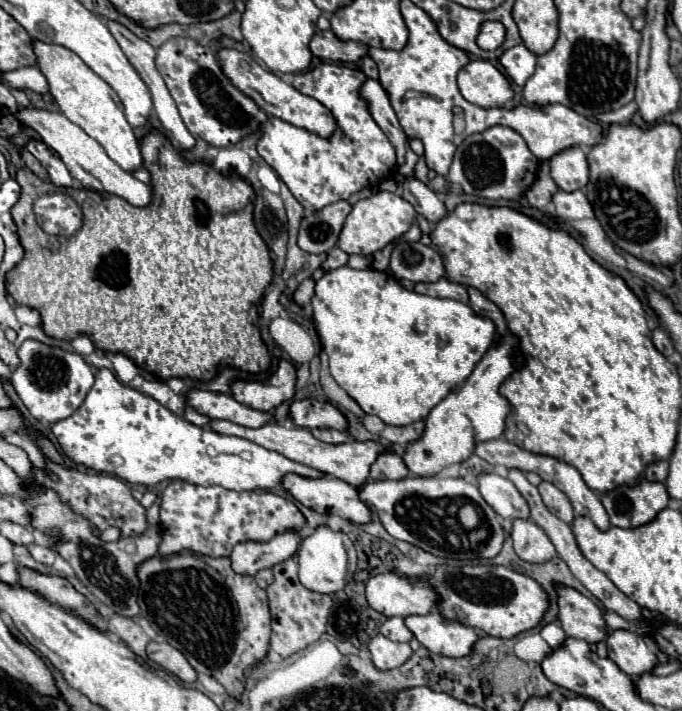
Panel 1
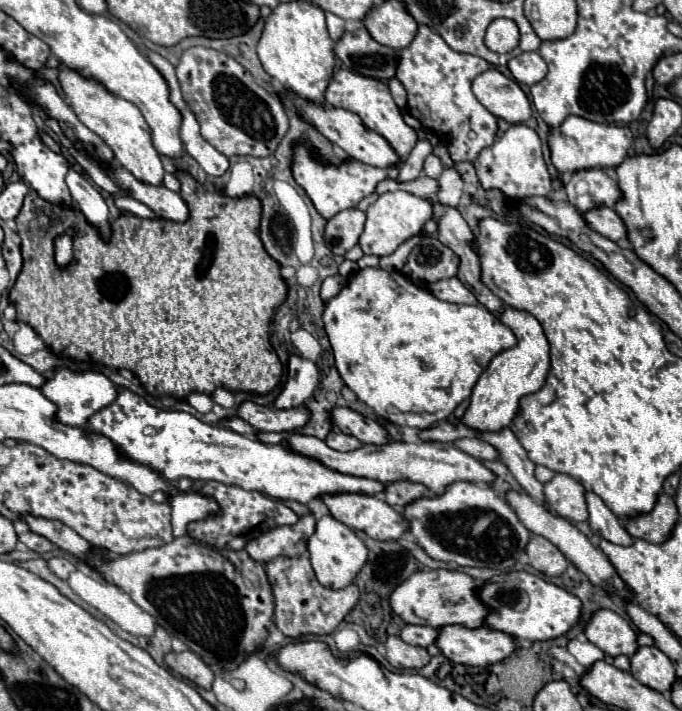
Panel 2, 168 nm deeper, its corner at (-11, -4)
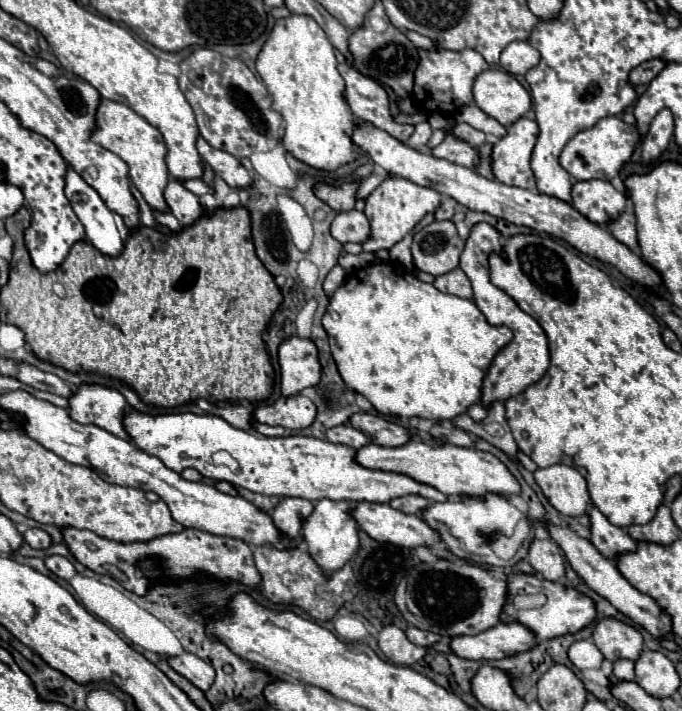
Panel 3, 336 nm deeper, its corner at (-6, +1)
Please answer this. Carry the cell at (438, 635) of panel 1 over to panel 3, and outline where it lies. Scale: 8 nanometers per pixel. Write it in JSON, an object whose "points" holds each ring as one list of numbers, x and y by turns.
{"points":[[498,623,478,635,452,637,450,641,450,649,458,657,474,661,504,659,534,645,534,633,520,623]]}

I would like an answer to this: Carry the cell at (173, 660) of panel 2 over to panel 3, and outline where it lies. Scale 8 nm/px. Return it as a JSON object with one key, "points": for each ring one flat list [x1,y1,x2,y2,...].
{"points":[[184,651,178,657,170,657,168,663,170,663,170,667,174,671,184,675,188,681,192,681,202,691,208,691,210,685,214,683,214,669,212,669,212,665,208,665,206,661,202,661,194,653]]}

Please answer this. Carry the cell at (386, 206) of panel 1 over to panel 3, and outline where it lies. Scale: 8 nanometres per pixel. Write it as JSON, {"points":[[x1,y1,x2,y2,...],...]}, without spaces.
{"points":[[388,177,384,179,368,197,366,197,366,217,370,221,370,235,362,243,364,251,380,251,380,249,390,249,394,243,398,243,408,231,416,227,416,223,426,215,432,213,440,207,442,197,438,191,420,187,408,179,402,177]]}

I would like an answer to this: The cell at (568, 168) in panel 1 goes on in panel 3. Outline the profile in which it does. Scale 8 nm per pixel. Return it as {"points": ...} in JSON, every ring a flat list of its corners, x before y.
{"points":[[604,179,576,181,572,185,572,205,590,221,604,225,624,211,626,195]]}

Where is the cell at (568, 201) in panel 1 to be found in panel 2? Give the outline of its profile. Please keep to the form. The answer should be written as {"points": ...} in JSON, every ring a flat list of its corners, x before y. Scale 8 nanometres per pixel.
{"points":[[601,206,595,210,589,210,583,214,583,218,587,220,587,224,597,230,599,234,603,234,609,240,621,240,627,238,627,228,623,226,623,220,619,218,619,214,613,208]]}

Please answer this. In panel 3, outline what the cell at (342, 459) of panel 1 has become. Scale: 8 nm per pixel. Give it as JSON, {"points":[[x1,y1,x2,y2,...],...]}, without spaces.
{"points":[[412,439,402,447,382,447,382,445,368,443,356,451,356,463,360,463,362,467,368,467,368,469,408,475,414,481,430,485,452,499,458,499,462,495,484,497,484,493,488,493,488,491,498,493,498,495,518,495,520,493,518,481,510,475,506,465,502,461,498,461,492,453,456,447,450,443,444,443,440,447,432,447,418,439]]}

